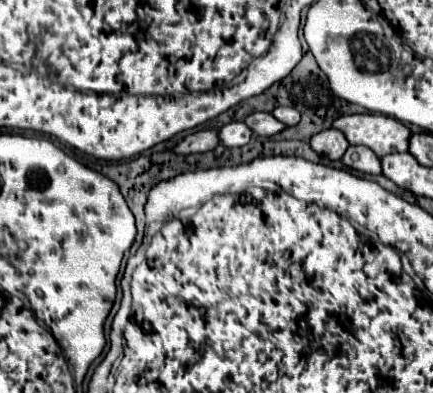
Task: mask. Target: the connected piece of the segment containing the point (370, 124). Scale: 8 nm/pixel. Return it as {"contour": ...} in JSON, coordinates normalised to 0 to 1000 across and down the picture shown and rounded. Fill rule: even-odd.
{"contour":[[[792,293],[769,313],[811,369],[843,369],[875,399],[903,389],[935,389],[945,374],[949,333],[917,303],[889,293]]]}

